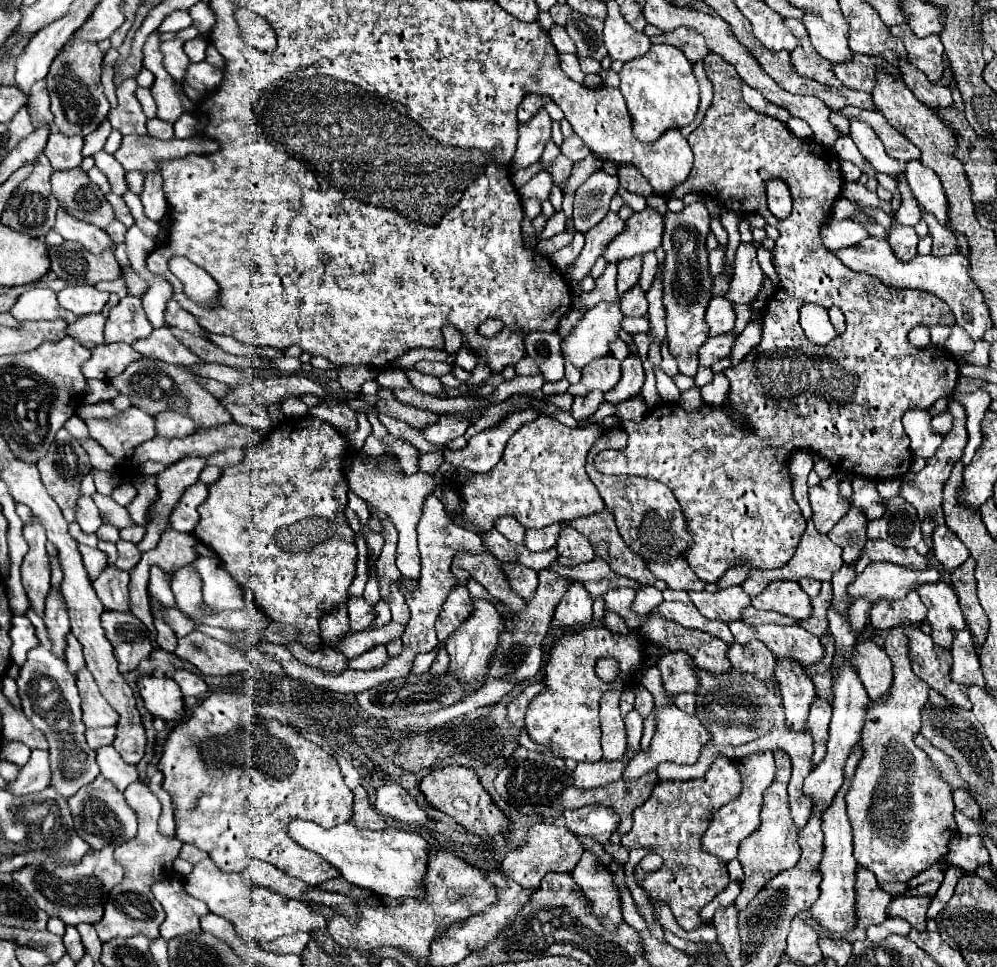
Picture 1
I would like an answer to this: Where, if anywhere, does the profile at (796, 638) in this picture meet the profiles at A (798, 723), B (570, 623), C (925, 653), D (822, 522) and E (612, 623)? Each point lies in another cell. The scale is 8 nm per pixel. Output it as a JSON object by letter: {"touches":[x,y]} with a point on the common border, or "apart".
{"A":{"touches":[792,659]},"B":"apart","C":"apart","D":"apart","E":"apart"}

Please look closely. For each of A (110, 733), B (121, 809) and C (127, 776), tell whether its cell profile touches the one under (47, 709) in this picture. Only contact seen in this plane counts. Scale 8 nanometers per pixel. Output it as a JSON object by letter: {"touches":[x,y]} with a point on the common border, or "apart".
{"A":{"touches":[87,742]},"B":{"touches":[82,787]},"C":{"touches":[97,762]}}

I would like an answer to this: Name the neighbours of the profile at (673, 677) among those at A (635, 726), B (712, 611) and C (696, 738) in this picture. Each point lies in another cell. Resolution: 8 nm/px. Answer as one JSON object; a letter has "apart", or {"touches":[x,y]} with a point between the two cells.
{"A":"apart","B":"apart","C":{"touches":[661,679]}}

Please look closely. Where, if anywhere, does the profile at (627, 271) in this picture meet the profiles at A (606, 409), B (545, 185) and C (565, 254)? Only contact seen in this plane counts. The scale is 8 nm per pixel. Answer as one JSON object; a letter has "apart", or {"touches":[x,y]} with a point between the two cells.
{"A":"apart","B":"apart","C":"apart"}

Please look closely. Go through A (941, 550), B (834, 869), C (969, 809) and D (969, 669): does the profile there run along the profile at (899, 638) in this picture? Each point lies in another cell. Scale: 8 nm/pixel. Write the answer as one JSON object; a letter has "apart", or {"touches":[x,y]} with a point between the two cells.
{"A":"apart","B":{"touches":[846,809]},"C":{"touches":[953,800]},"D":"apart"}

